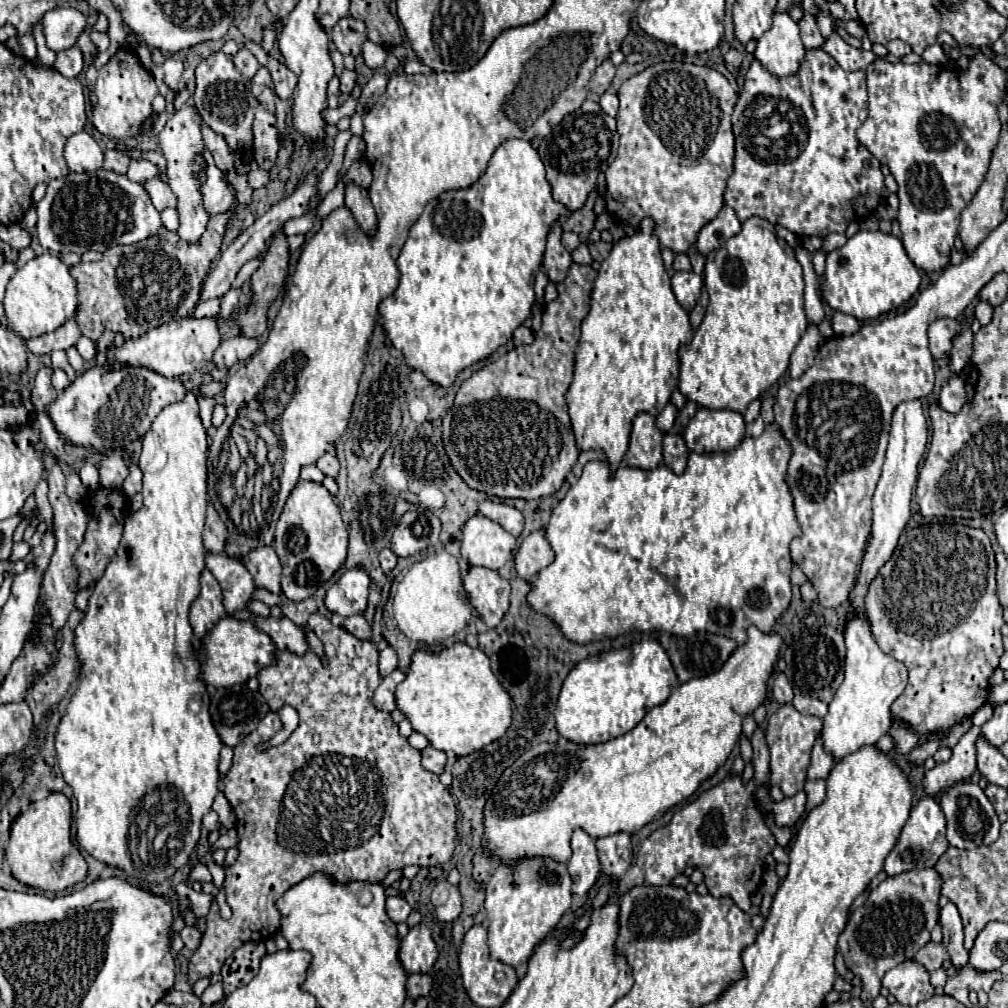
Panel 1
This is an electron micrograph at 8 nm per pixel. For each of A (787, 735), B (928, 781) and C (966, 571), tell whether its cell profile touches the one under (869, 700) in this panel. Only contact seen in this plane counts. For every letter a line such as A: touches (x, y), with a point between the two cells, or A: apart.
A: touches (821, 728)
B: apart
C: touches (891, 657)

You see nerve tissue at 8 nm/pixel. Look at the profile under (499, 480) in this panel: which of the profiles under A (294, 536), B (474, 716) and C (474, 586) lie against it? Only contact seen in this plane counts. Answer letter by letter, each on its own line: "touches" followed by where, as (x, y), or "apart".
A: apart
B: apart
C: apart

